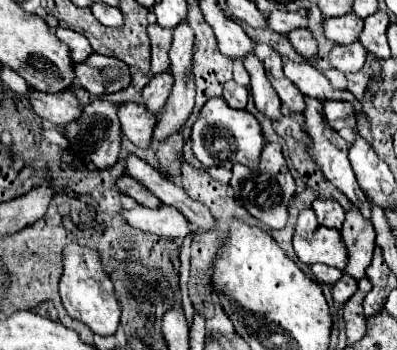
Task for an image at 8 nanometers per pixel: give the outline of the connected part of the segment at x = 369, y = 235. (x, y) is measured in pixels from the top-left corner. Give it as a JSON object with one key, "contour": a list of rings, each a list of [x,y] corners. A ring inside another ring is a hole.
{"contour":[[[353,207],[351,211],[347,211],[341,237],[347,247],[347,267],[343,273],[349,273],[349,277],[361,281],[361,277],[365,277],[365,269],[371,263],[371,255],[375,251],[373,225],[365,221],[361,213]]]}

